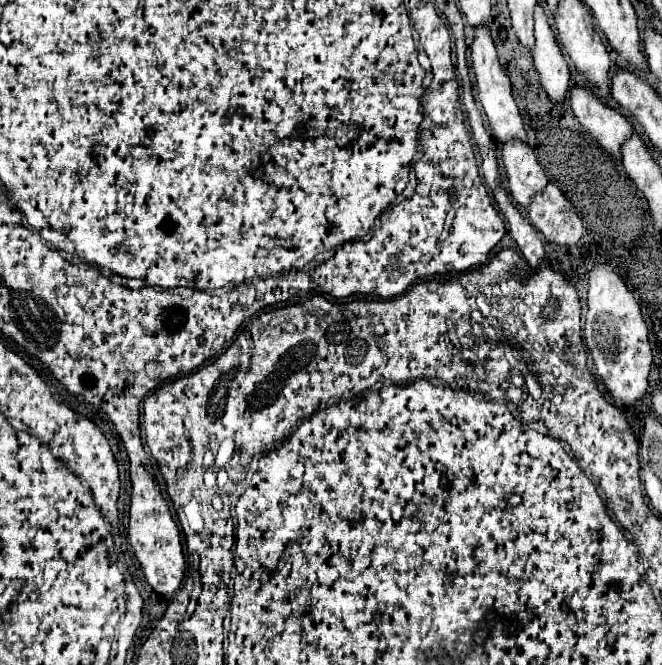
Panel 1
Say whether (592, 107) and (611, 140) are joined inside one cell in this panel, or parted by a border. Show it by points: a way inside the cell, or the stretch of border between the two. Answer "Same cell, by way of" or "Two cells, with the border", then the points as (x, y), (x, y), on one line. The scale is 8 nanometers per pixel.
Same cell, by way of (605, 117)

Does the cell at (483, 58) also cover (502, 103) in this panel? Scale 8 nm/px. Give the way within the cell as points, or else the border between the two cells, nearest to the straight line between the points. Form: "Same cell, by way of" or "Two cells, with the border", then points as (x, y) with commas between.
Same cell, by way of (489, 80)

